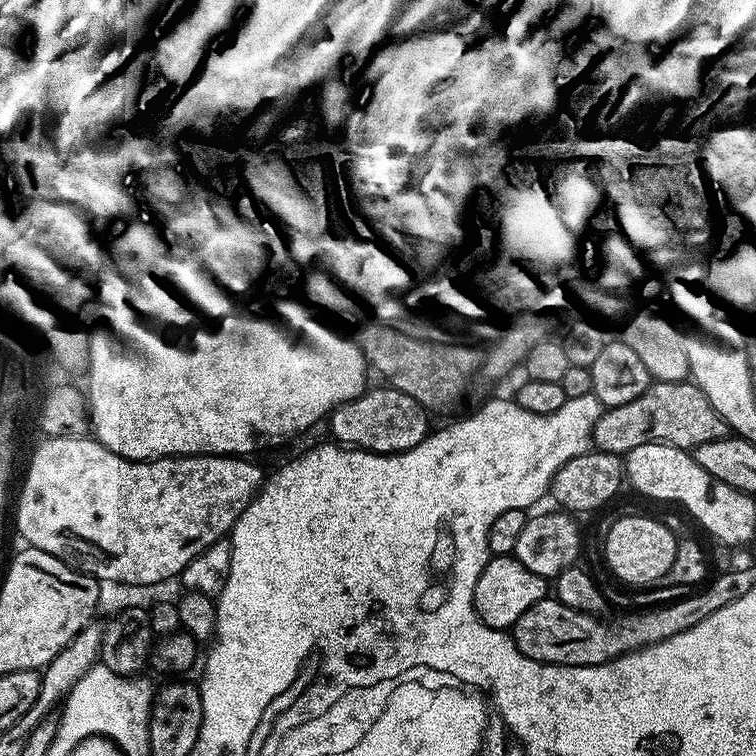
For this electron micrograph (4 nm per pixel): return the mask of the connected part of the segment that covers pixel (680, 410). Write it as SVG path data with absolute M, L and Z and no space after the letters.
M657 380L649 383L648 389L634 398L634 402L601 411L592 428L591 443L601 452L617 454L626 454L643 444L665 444L691 450L702 446L702 442L714 442L727 436L729 432L728 425L697 384L688 380Z

